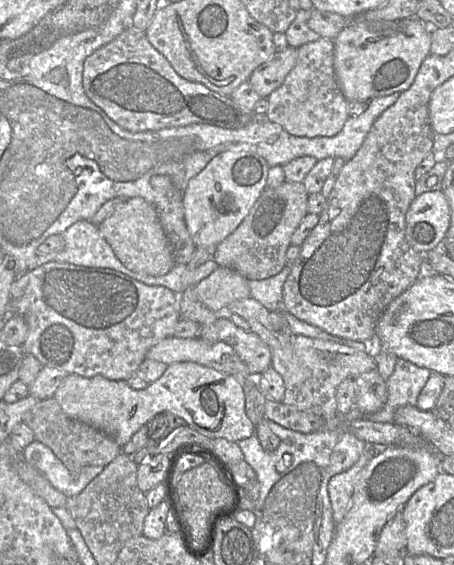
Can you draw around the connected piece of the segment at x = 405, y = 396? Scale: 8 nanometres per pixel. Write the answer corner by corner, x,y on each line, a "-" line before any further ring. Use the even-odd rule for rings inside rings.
402,358
397,359
394,371
387,380
388,394
384,406
376,413
364,415
358,409
352,409
345,414
347,418
358,419
366,416
370,421
390,421
399,407
409,405
411,401
417,402
418,396
424,388
432,371
425,367
419,367

